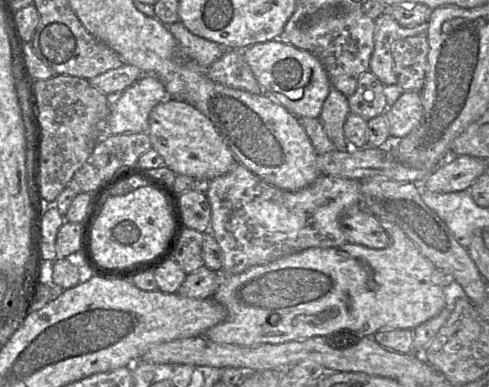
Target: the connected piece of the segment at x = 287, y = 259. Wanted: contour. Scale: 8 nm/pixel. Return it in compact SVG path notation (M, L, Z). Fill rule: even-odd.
M385 218L378 219L390 237L390 245L384 249L350 242L338 247L309 248L253 266L240 274L222 276L221 284L212 298L225 307L227 315L224 321L210 328L203 336L219 344L253 347L334 333L373 336L381 330L413 330L438 315L446 306L446 297L444 289L431 280L436 267L397 224Z

